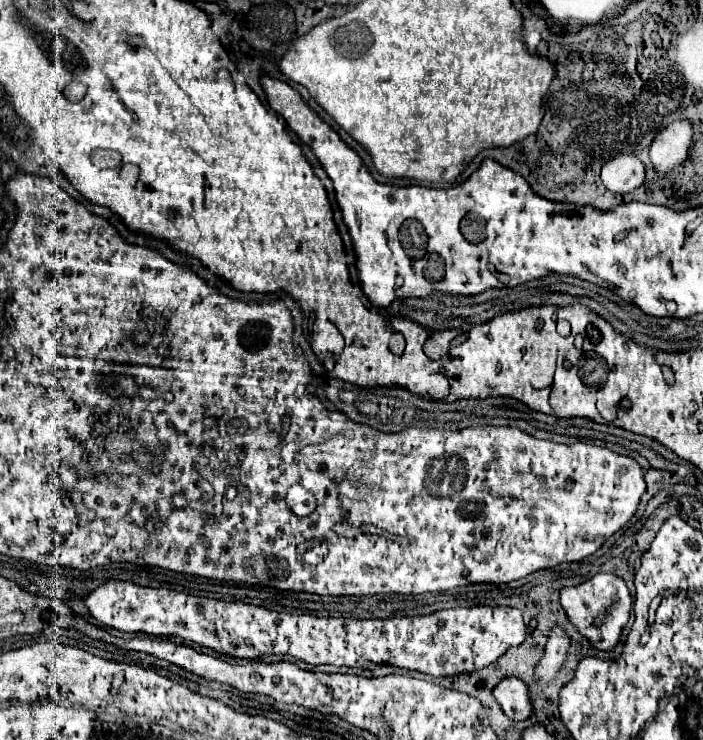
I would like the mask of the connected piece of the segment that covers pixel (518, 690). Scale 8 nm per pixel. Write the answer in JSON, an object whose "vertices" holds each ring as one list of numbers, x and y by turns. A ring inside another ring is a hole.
{"vertices":[[504,678,492,690,494,700,510,720,526,720,532,714,528,688,518,678]]}

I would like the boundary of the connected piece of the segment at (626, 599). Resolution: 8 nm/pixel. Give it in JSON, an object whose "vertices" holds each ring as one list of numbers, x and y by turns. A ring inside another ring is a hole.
{"vertices":[[596,574,590,580,574,588,560,590,560,604,566,610,568,618,578,626,578,630,600,650,612,650,618,640,624,624,630,618,632,598,624,580,614,574]]}

